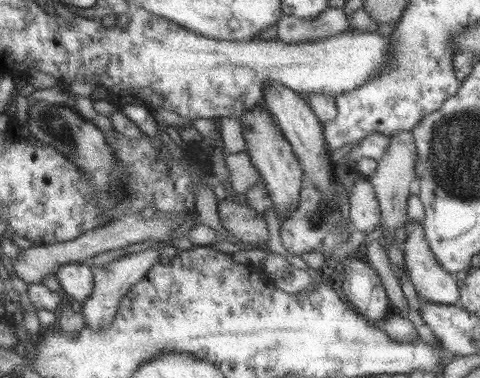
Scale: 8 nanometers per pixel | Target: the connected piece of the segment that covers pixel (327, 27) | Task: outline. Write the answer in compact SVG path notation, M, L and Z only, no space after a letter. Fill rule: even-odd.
M329 7L313 19L282 15L277 22L277 39L286 44L305 40L324 40L351 28L344 9Z

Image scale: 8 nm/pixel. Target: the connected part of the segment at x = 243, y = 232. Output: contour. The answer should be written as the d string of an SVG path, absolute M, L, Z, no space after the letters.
M236 191L230 192L219 202L218 212L221 225L238 241L246 244L268 241L266 220L249 205L240 204Z

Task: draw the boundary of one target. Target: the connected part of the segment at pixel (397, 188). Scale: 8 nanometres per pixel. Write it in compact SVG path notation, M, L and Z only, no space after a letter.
M401 130L391 137L387 153L377 161L377 169L369 177L369 181L375 188L376 198L379 200L381 211L381 226L384 226L384 241L394 241L396 228L407 224L407 200L410 194L410 182L416 178L415 164L417 148L410 130Z

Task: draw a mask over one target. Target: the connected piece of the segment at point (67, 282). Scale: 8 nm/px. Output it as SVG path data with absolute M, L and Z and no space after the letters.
M88 263L62 264L57 270L58 283L72 298L84 302L94 290L94 276Z

